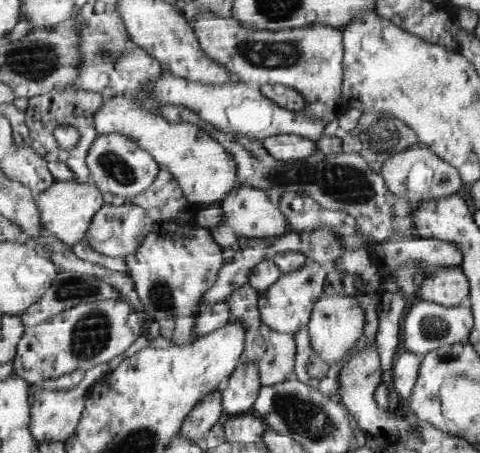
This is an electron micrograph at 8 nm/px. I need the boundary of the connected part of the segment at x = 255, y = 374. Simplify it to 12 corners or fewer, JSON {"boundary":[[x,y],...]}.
{"boundary":[[240,363],[222,388],[224,417],[250,412],[260,366]]}

